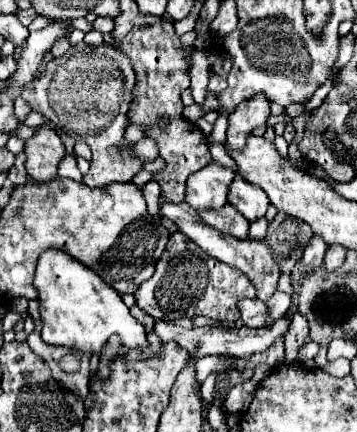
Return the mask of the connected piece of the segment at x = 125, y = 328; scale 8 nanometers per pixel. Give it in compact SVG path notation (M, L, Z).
M48 248L36 264L36 274L34 274L34 288L38 290L38 302L40 302L40 318L42 318L42 340L46 344L56 344L56 346L68 346L74 350L98 354L106 340L112 334L118 334L124 342L124 350L134 350L134 348L148 348L146 332L144 326L130 314L128 306L122 302L122 296L108 286L98 274L94 274L90 268L86 268L82 262L78 262L74 256L66 254L64 250L58 248Z

